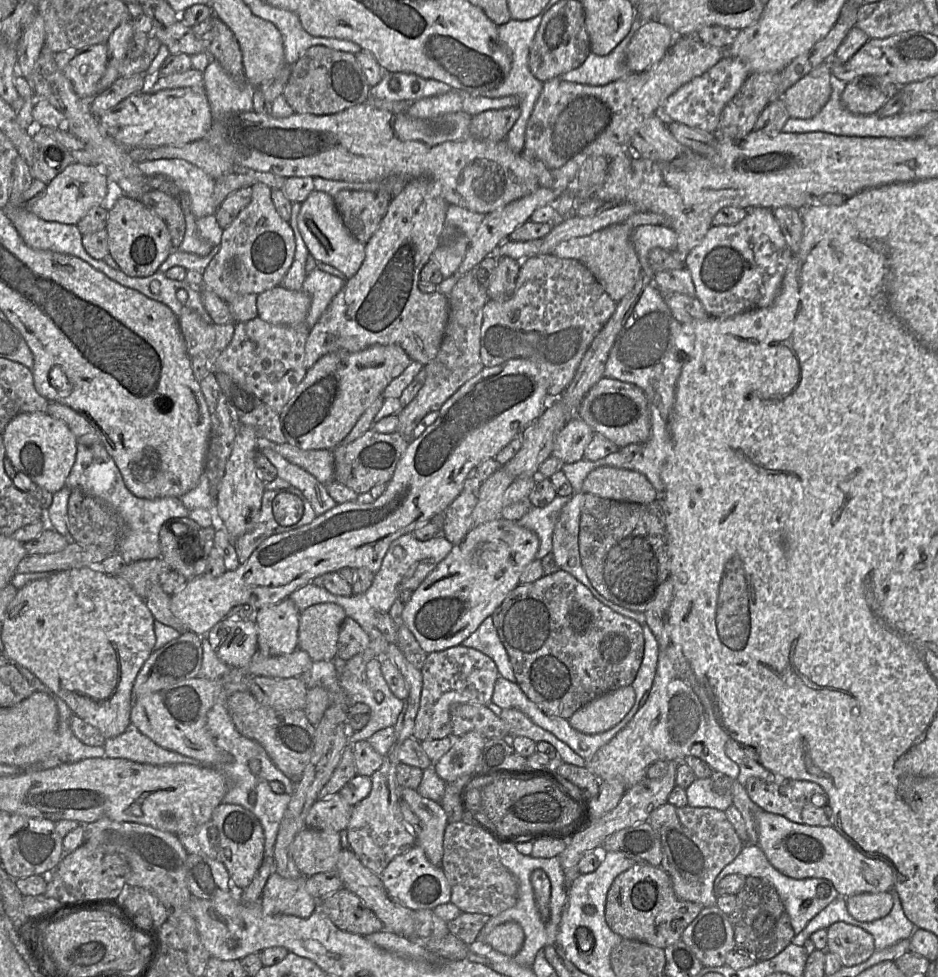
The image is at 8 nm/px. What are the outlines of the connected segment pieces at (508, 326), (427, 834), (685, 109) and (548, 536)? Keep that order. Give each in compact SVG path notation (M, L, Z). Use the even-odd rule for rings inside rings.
M536 254L520 262L514 294L505 301L488 299L483 307L480 337L480 358L485 367L499 365L509 359L522 358L534 362L553 398L562 394L572 382L576 371L595 337L616 311L614 301L593 273L575 259L553 254Z
M400 787L400 799L405 801L420 819L421 832L418 836L416 836L416 844L424 850L428 860L433 865L441 866L443 857L444 831L449 823L446 812L439 803L422 797L416 789Z
M725 51L717 64L670 95L661 106L660 112L665 118L714 132L724 107L735 96L749 75L749 68L741 60L729 56Z
M556 496L548 505L531 507L530 510L516 522L534 531L539 538L539 550L536 559L552 554L552 536L555 523L562 508L569 502L570 496Z

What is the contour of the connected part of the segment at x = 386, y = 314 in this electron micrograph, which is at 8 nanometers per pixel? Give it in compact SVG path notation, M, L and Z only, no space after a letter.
M414 179L407 182L403 190L393 196L387 212L383 217L378 229L373 236L365 243L365 259L357 273L345 281L344 287L334 296L327 309L320 316L318 321L309 328L305 342L305 366L312 367L322 356L332 352L358 352L373 345L396 344L402 347L412 360L418 361L423 366L432 361L440 348L449 316L449 302L446 295L438 290L432 293L423 292L419 288L420 272L423 266L430 260L433 252L442 242L442 232L445 227L446 212L448 204L442 197L437 184L428 179Z

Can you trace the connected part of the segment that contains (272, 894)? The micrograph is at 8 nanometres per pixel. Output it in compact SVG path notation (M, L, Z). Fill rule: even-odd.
M273 872L265 884L260 905L268 915L291 915L309 918L319 901L306 890L306 878L286 879Z

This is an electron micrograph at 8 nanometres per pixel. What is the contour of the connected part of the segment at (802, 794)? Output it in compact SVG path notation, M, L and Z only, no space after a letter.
M773 776L771 781L751 777L744 785L750 799L761 809L783 815L787 819L813 826L832 826L832 809L825 790L815 782Z

